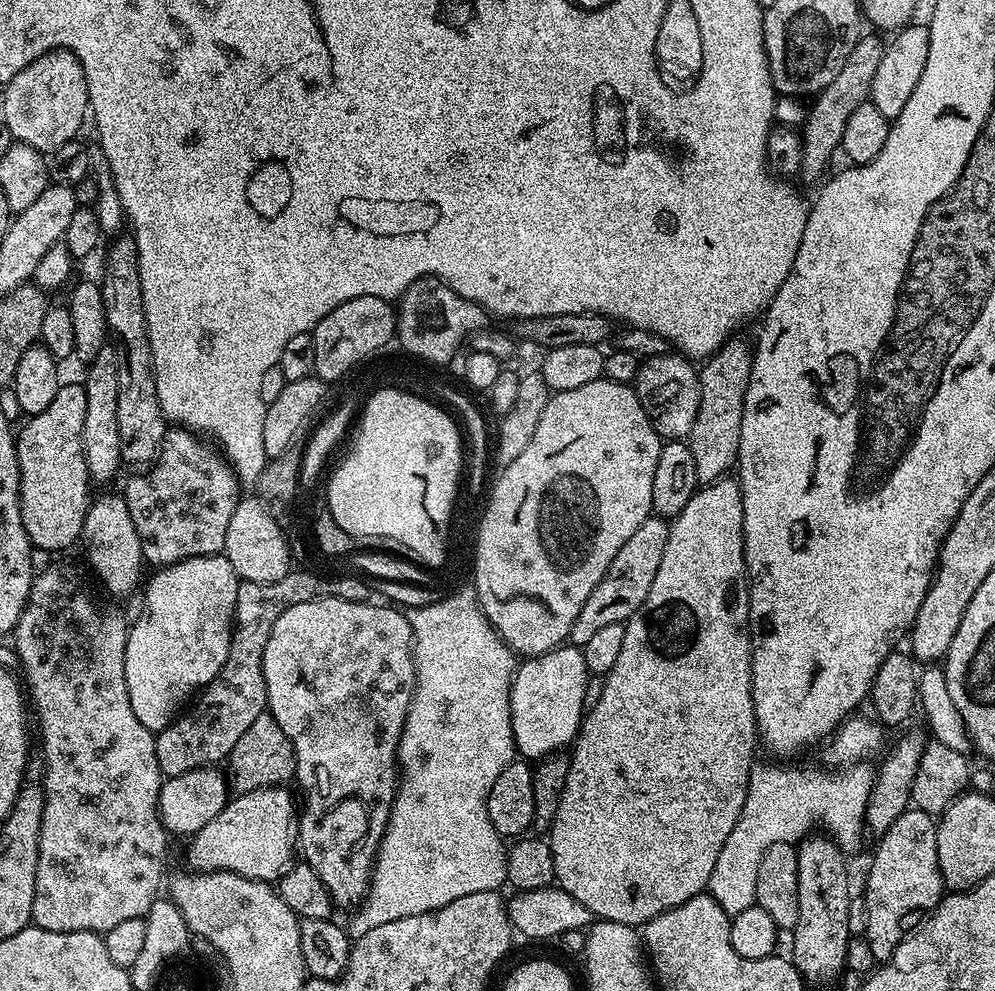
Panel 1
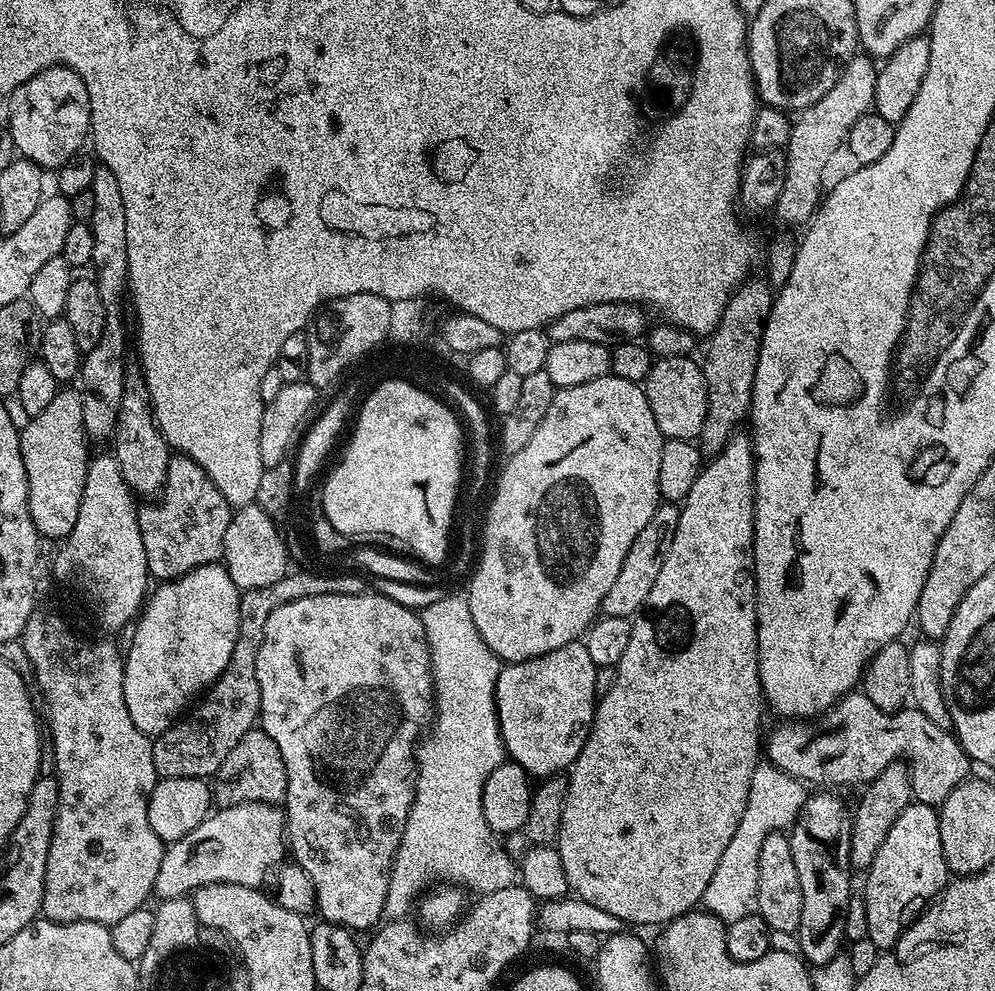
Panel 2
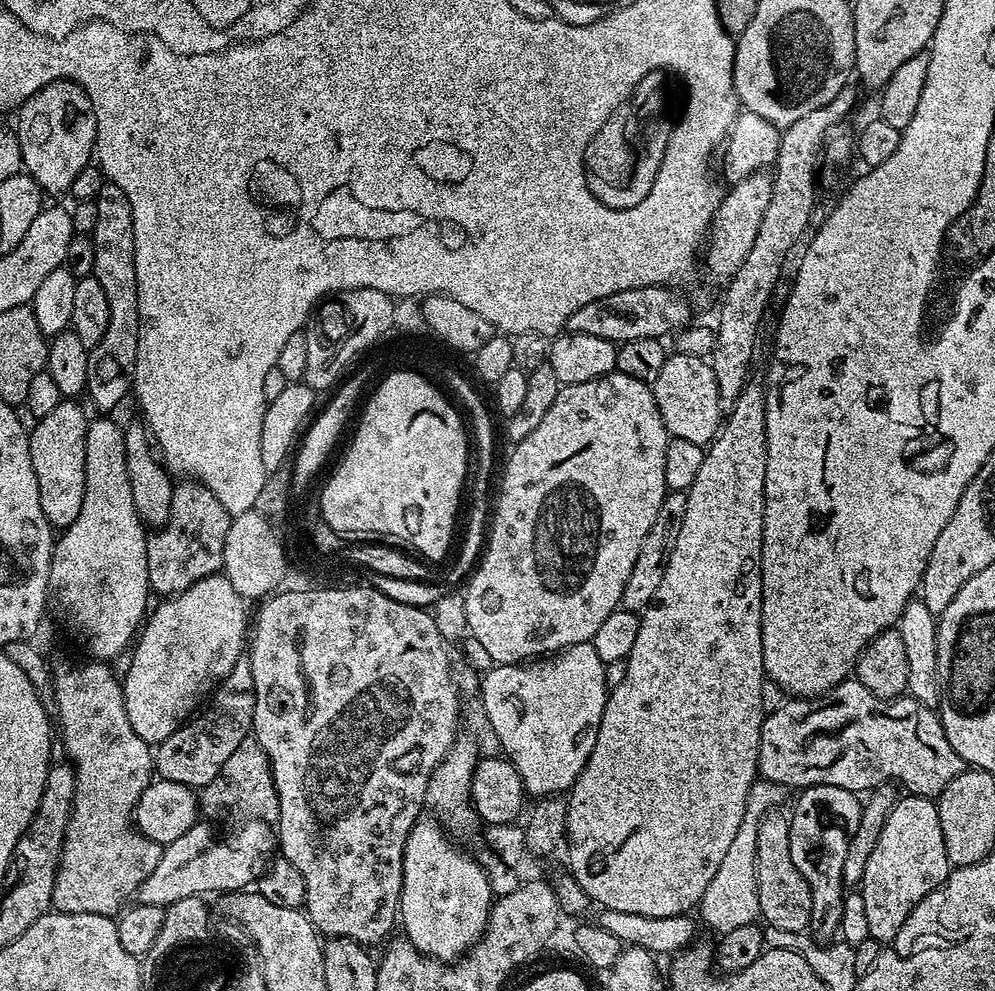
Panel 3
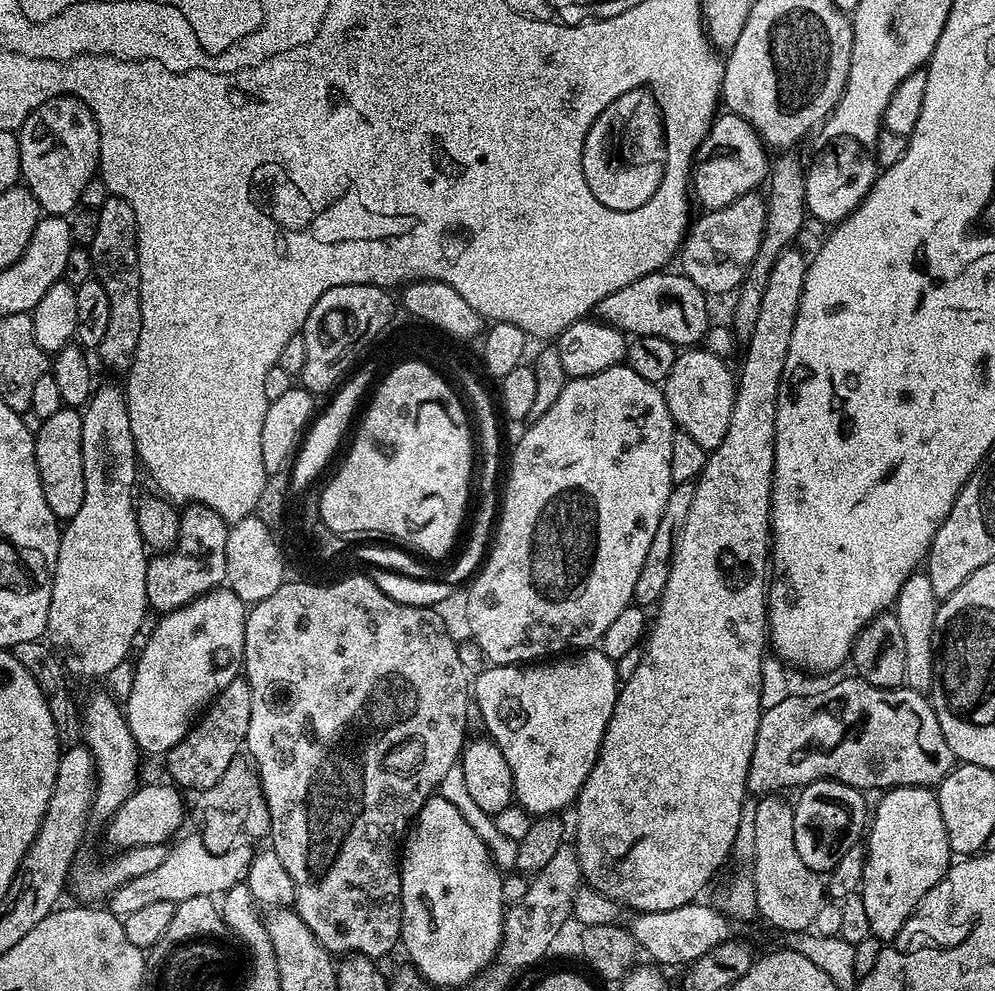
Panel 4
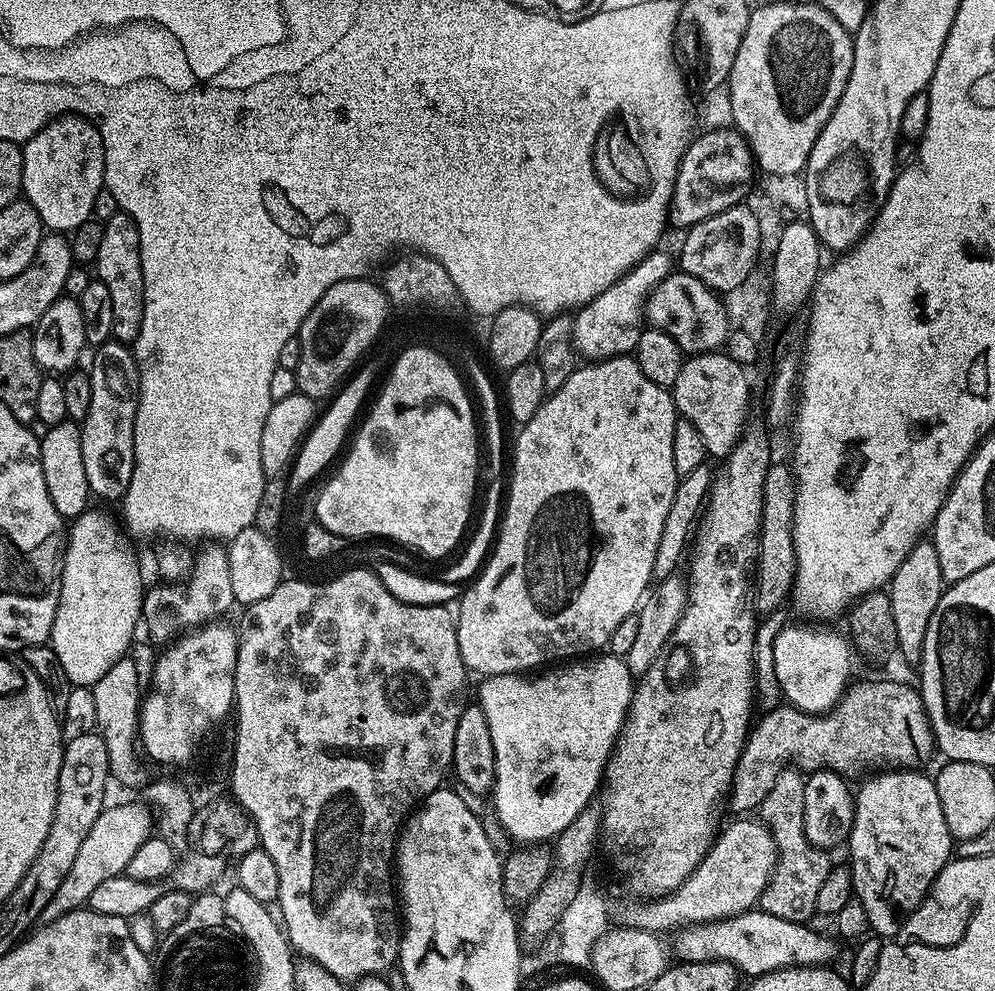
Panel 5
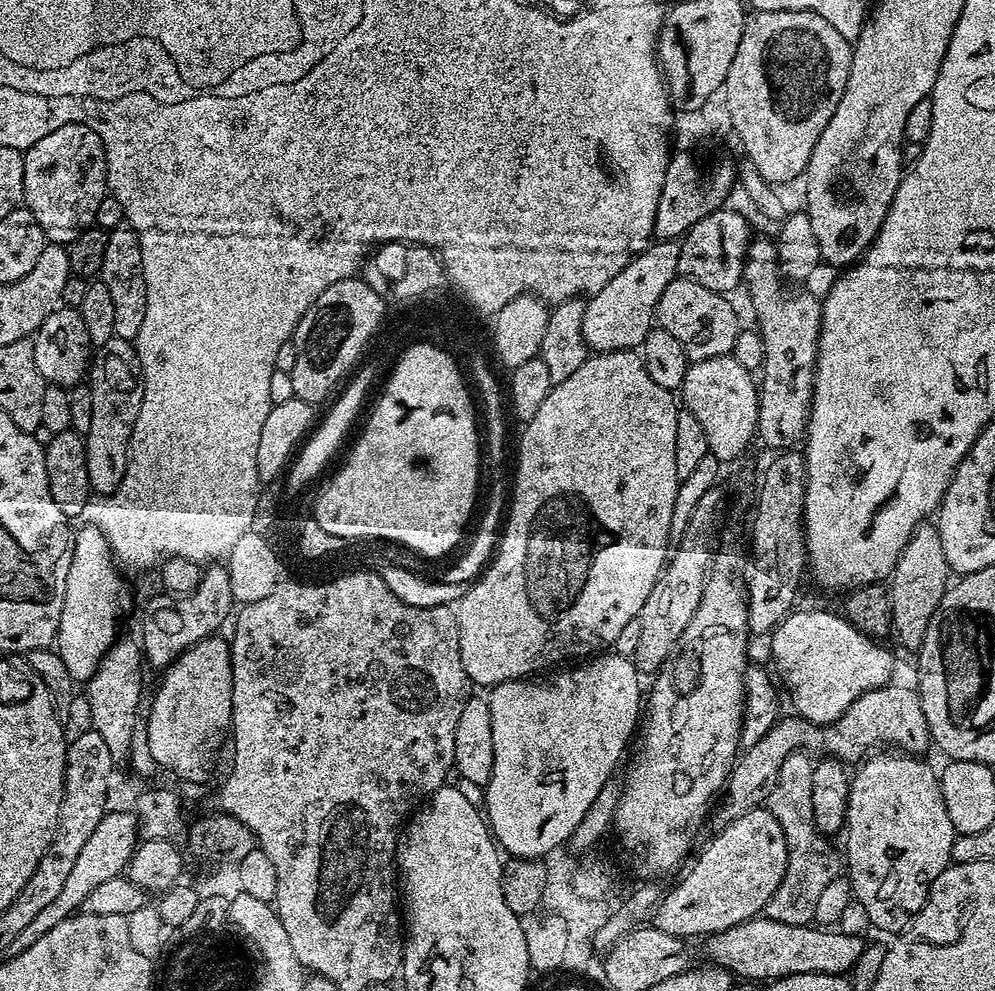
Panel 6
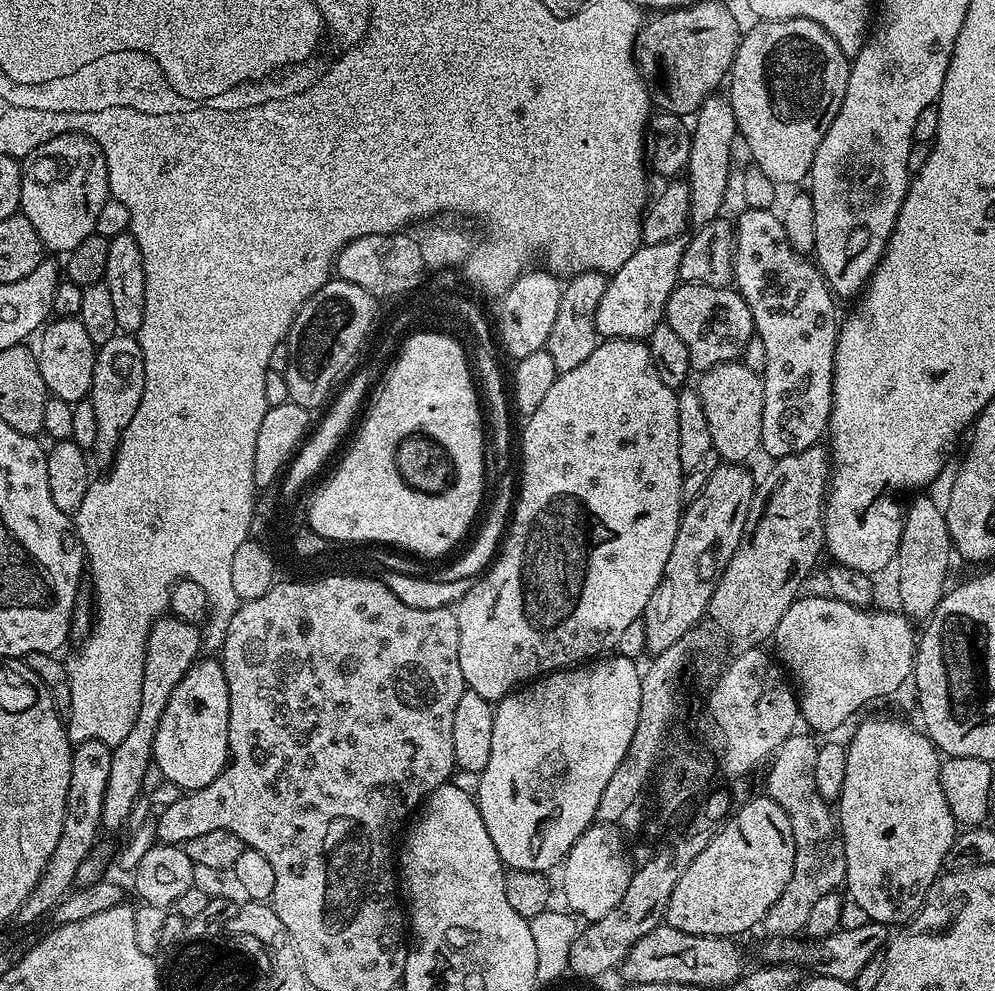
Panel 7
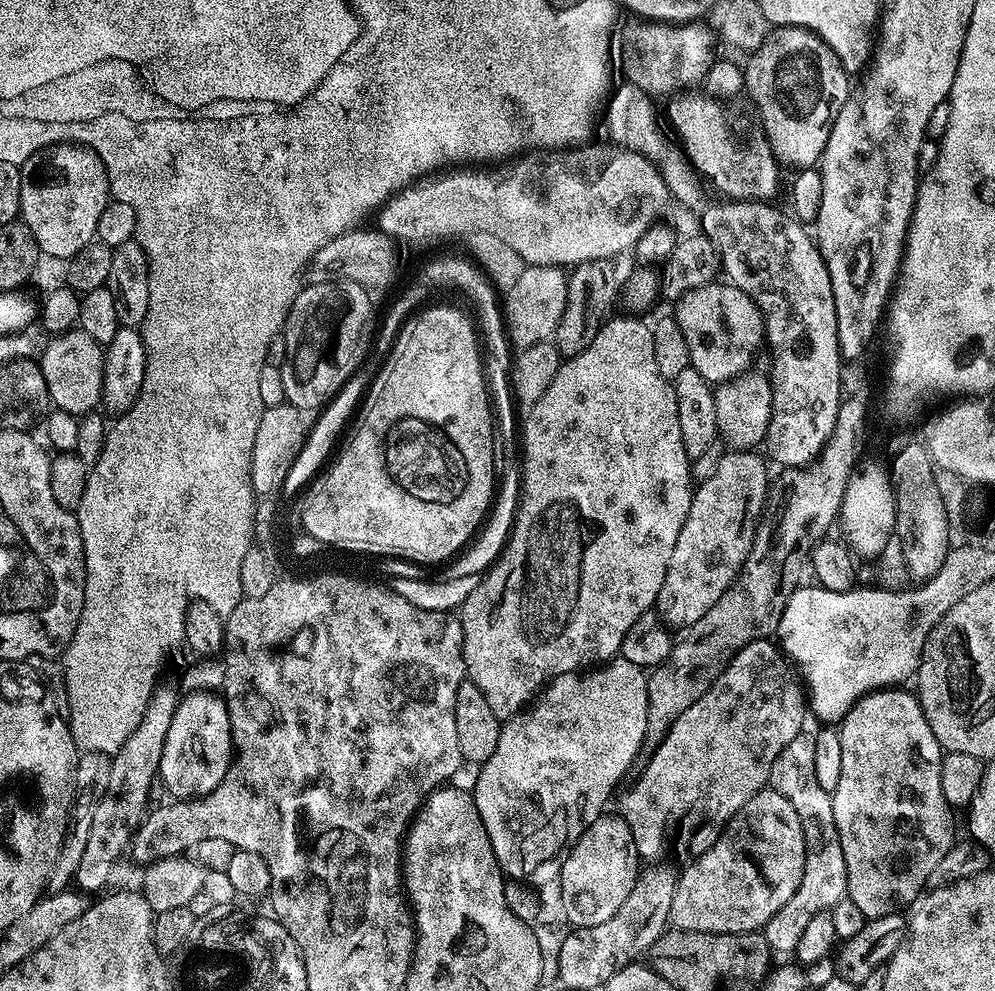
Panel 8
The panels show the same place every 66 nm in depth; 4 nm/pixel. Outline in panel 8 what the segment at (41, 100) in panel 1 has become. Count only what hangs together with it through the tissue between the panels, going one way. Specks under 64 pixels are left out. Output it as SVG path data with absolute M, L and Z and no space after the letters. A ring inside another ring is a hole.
M75 142L51 144L39 148L20 165L19 219L23 220L26 226L30 226L30 234L34 234L34 242L38 242L40 251L45 257L53 256L56 260L67 262L84 246L95 241L98 218L102 210L106 210L109 199L108 171L102 158L98 158L93 148Z

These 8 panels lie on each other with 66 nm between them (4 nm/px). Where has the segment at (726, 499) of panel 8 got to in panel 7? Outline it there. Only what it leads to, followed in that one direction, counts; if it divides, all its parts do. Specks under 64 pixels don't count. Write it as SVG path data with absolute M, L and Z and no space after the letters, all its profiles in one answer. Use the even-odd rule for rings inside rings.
M721 463L720 468L710 474L710 482L702 486L702 494L695 496L683 509L674 550L670 550L670 558L666 558L664 577L654 594L650 594L650 602L646 602L642 617L646 649L653 657L674 646L682 634L704 619L716 581L744 540L748 511L758 487L746 469L744 464Z

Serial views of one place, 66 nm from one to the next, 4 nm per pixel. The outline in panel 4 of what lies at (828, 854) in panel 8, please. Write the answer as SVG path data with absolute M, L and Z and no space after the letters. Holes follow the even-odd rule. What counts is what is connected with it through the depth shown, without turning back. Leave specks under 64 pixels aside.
M769 794L759 797L754 804L754 850L750 863L752 873L750 879L756 891L756 910L759 919L773 924L780 934L789 932L806 932L813 927L811 925L820 916L820 911L826 905L826 884L821 873L815 872L802 858L798 856L794 842L794 814L793 805L783 800L783 795Z

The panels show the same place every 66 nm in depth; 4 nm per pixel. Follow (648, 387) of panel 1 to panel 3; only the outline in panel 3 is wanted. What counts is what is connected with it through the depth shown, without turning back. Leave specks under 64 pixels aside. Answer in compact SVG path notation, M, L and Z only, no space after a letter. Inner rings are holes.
M682 353L669 355L666 366L662 366L658 378L650 387L654 394L654 402L658 402L658 414L662 414L662 422L671 439L686 438L686 442L694 442L701 446L711 444L722 423L722 401L718 394L718 378L714 378L714 370L707 359Z

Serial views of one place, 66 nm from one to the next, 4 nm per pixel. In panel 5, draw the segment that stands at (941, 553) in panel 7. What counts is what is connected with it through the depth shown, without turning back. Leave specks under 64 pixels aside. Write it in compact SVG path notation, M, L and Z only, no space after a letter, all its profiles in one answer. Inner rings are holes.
M921 542L912 548L895 575L892 576L890 595L894 610L894 626L898 629L898 652L912 666L919 665L920 655L926 642L926 626L934 618L940 596L946 583L938 566L936 547L930 542Z

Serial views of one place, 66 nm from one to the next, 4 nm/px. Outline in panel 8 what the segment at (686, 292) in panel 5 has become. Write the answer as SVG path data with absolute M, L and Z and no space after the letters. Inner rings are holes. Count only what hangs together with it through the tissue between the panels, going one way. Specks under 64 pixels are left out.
M713 282L692 289L675 301L674 315L678 326L682 326L682 334L686 338L686 346L690 350L690 367L698 370L702 378L715 386L732 380L735 376L743 376L753 367L756 353L761 351L765 343L764 316L758 306L746 293L727 282Z

